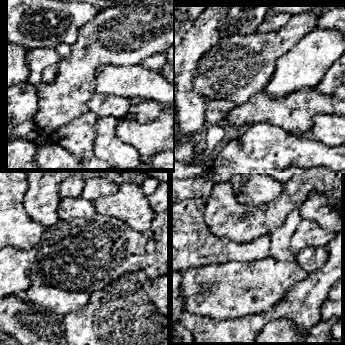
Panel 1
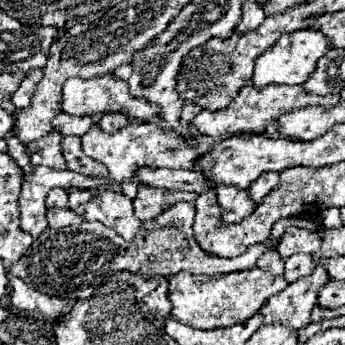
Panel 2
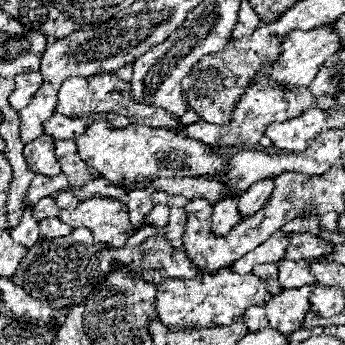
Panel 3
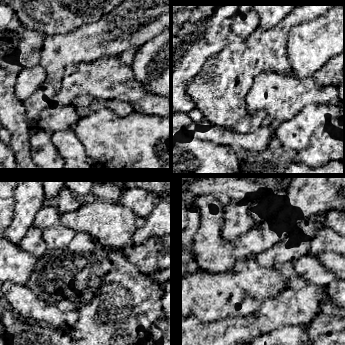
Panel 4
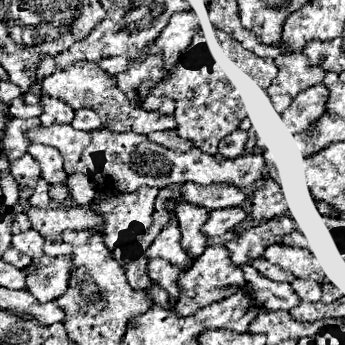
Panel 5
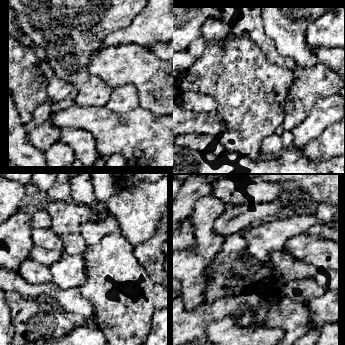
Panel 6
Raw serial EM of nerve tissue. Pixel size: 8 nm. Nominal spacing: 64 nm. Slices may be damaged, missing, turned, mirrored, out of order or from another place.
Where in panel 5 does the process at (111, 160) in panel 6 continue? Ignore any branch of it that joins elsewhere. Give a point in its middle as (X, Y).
(83, 190)

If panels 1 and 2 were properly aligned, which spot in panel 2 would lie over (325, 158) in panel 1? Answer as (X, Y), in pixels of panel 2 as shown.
(302, 156)

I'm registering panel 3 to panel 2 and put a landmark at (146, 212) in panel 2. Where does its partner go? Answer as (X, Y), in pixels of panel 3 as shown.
(139, 219)

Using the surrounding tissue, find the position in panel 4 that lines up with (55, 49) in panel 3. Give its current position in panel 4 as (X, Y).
(55, 40)

